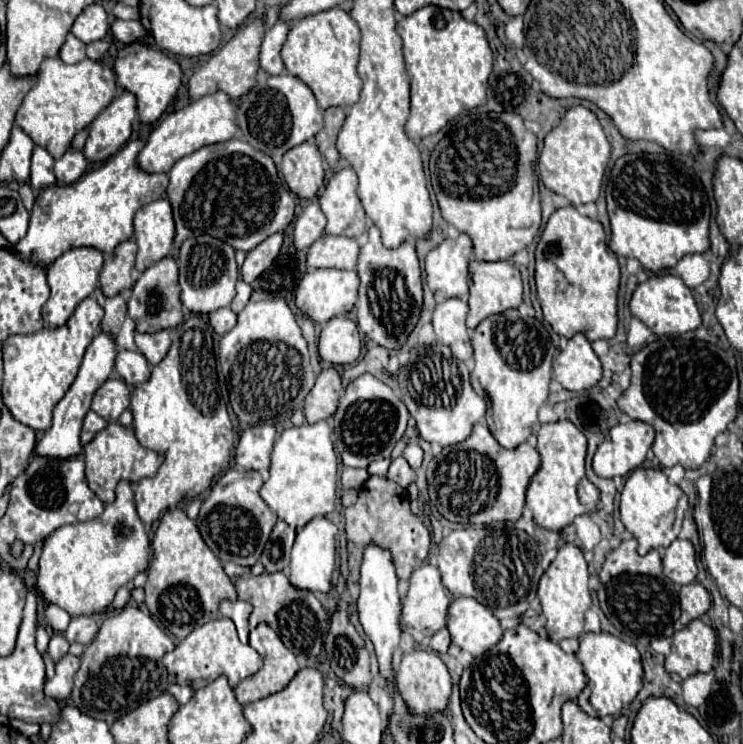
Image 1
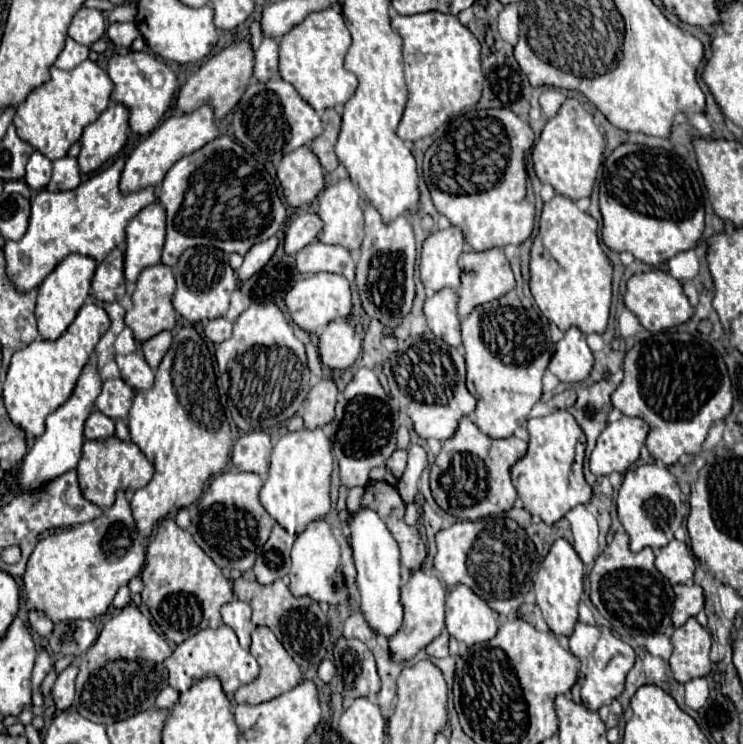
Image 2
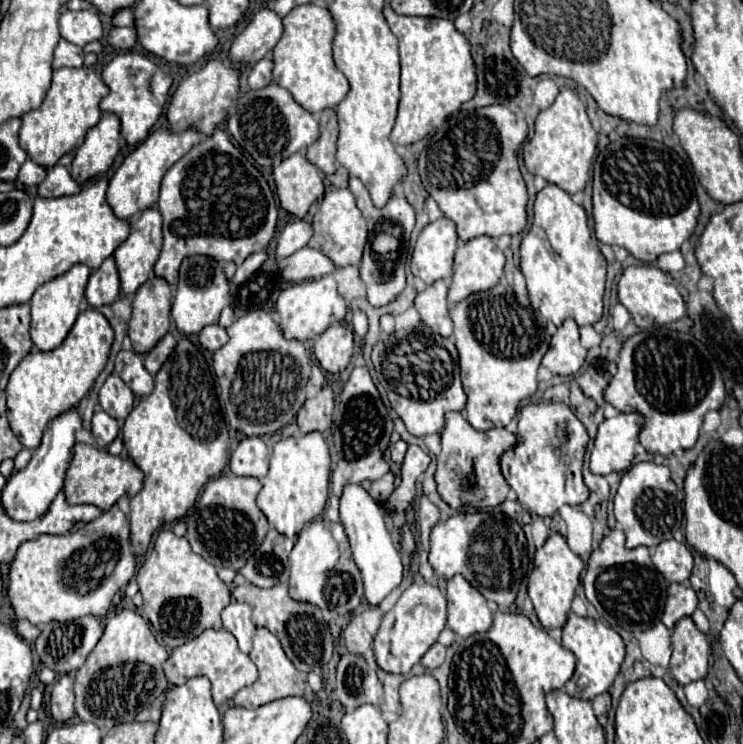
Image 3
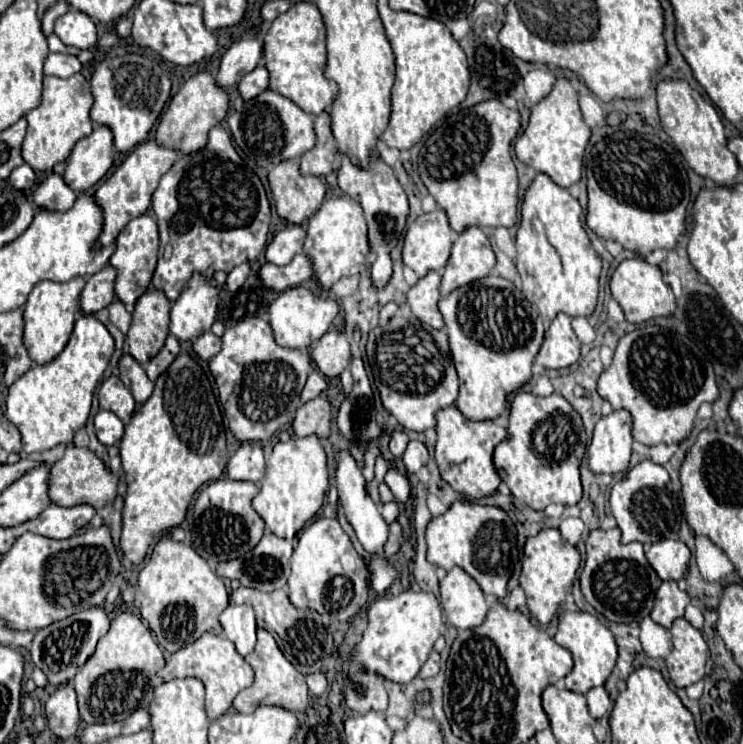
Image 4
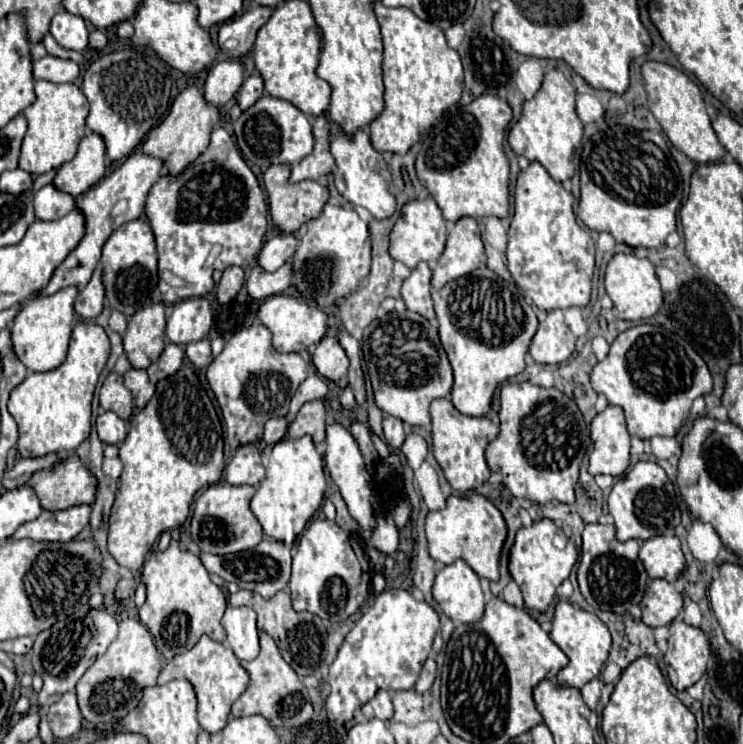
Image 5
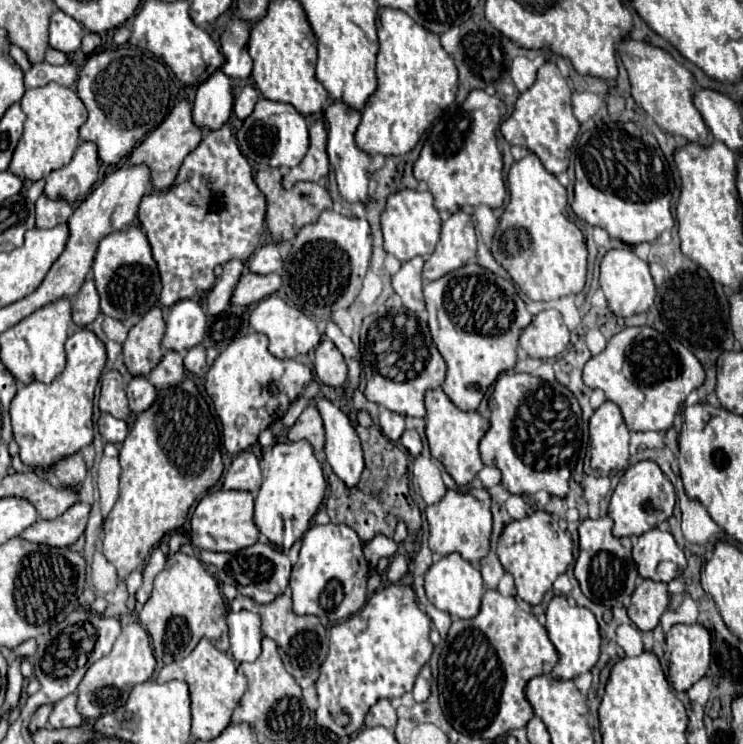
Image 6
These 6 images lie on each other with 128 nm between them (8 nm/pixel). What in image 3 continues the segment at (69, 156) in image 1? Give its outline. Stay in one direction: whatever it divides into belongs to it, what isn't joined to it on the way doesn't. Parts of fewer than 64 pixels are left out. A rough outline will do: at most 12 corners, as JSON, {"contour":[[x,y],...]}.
{"contour":[[64,166],[48,168],[38,196],[74,196],[80,186]]}

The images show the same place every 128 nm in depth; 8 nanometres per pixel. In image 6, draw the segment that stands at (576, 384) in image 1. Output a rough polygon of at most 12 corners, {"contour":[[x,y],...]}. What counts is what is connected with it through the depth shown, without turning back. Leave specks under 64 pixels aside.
{"contour":[[542,310],[522,328],[532,358],[554,358],[568,346],[562,314]]}

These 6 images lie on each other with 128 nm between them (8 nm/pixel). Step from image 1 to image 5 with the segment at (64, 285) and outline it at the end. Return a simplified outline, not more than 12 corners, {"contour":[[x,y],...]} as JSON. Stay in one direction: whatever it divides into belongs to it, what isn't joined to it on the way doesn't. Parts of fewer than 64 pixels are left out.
{"contour":[[78,290],[28,298],[12,322],[32,372],[64,362]]}

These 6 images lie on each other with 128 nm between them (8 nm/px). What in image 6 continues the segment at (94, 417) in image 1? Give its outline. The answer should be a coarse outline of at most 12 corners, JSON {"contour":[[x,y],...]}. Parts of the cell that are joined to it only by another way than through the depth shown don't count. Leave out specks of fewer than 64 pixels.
{"contour":[[110,414],[98,420],[100,434],[106,442],[120,444],[128,426]]}

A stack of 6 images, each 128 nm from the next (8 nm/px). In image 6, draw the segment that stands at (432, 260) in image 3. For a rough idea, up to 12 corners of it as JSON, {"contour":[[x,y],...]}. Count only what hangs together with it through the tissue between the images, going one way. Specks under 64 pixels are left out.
{"contour":[[398,190],[380,214],[384,250],[430,256],[440,214],[430,192]]}

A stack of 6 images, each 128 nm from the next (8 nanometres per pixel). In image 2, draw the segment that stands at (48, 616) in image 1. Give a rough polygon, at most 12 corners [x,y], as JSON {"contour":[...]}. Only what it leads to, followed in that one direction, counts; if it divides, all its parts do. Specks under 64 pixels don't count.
{"contour":[[30,612],[30,628],[40,636],[52,632],[52,622],[40,612]]}

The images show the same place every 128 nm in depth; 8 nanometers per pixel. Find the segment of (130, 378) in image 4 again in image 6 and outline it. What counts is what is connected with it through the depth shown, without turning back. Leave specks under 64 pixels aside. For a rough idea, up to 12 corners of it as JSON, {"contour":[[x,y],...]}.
{"contour":[[144,376],[132,378],[126,392],[134,414],[148,410],[156,388]]}

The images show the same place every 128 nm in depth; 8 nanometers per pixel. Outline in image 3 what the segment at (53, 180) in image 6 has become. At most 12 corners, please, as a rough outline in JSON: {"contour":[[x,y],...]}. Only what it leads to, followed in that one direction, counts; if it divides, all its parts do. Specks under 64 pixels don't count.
{"contour":[[104,114],[70,166],[84,184],[104,174],[120,148],[120,120]]}

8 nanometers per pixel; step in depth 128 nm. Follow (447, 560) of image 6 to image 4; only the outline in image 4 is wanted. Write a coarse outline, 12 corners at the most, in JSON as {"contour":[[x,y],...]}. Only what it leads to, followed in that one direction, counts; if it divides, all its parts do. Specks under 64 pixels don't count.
{"contour":[[462,568],[440,580],[440,604],[460,630],[488,612],[482,588]]}

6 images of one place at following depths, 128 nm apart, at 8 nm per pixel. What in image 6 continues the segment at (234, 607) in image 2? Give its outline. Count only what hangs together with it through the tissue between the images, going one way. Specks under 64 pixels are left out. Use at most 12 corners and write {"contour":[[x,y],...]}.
{"contour":[[228,612],[230,654],[236,662],[260,656],[260,616]]}

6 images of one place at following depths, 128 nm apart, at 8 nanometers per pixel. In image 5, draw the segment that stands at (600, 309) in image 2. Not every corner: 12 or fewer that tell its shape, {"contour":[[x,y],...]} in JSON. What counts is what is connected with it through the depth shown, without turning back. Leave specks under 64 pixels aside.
{"contour":[[542,164],[520,170],[506,262],[540,310],[586,306],[594,242]]}

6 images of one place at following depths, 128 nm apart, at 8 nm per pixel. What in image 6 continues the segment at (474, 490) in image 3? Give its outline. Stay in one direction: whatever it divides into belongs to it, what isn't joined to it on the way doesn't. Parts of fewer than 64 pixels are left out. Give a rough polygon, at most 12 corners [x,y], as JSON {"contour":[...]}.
{"contour":[[428,390],[430,454],[466,486],[484,466],[478,442],[490,422]]}

